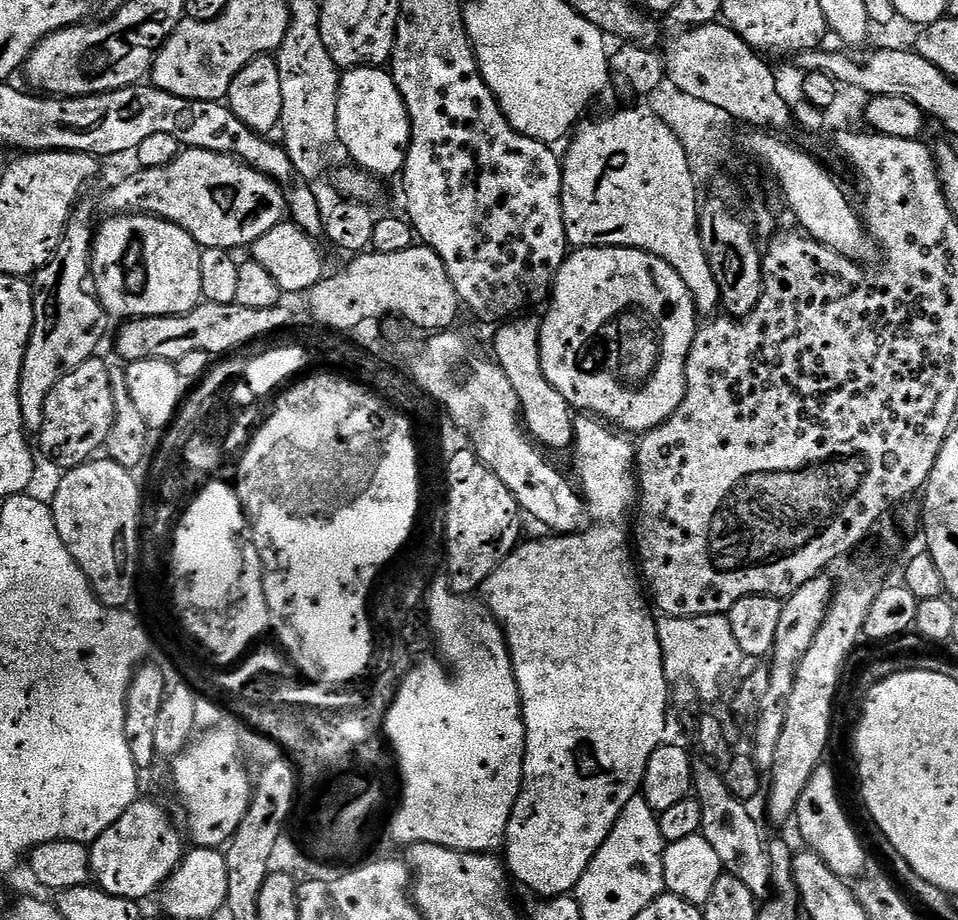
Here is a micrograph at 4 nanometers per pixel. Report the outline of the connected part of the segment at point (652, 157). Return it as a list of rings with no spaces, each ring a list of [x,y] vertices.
[[[642,106],[624,108],[605,120],[581,123],[571,140],[568,153],[562,156],[562,222],[569,245],[573,249],[637,248],[662,258],[682,274],[682,282],[686,282],[694,298],[697,313],[704,318],[715,317],[720,308],[720,291],[714,270],[710,270],[710,262],[706,262],[706,250],[702,250],[698,200],[696,204],[698,188],[690,172],[686,150],[674,130],[648,106]]]

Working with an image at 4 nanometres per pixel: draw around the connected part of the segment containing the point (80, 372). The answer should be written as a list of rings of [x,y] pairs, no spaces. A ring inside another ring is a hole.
[[[100,359],[87,360],[78,366],[78,370],[70,370],[70,374],[50,390],[50,398],[46,398],[38,439],[45,458],[53,460],[60,470],[77,468],[93,459],[103,449],[110,426],[114,426],[114,394],[108,373],[110,364]]]

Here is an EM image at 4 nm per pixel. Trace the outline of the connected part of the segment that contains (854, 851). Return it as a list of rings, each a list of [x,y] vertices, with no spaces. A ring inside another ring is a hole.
[[[821,766],[814,770],[806,790],[800,795],[796,803],[794,824],[800,827],[800,836],[817,852],[819,859],[834,874],[843,878],[850,876],[859,877],[864,868],[864,848],[860,845],[860,836],[852,829],[844,808],[840,805],[840,796],[836,793],[836,776],[828,769]]]

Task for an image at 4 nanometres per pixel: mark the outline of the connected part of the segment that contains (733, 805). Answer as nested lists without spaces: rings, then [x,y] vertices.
[[[700,763],[694,768],[694,799],[702,806],[700,832],[706,842],[714,846],[718,858],[722,858],[725,873],[744,882],[755,897],[767,897],[771,885],[771,860],[766,837],[760,833],[755,818],[748,813],[749,805],[732,793],[719,771]]]

